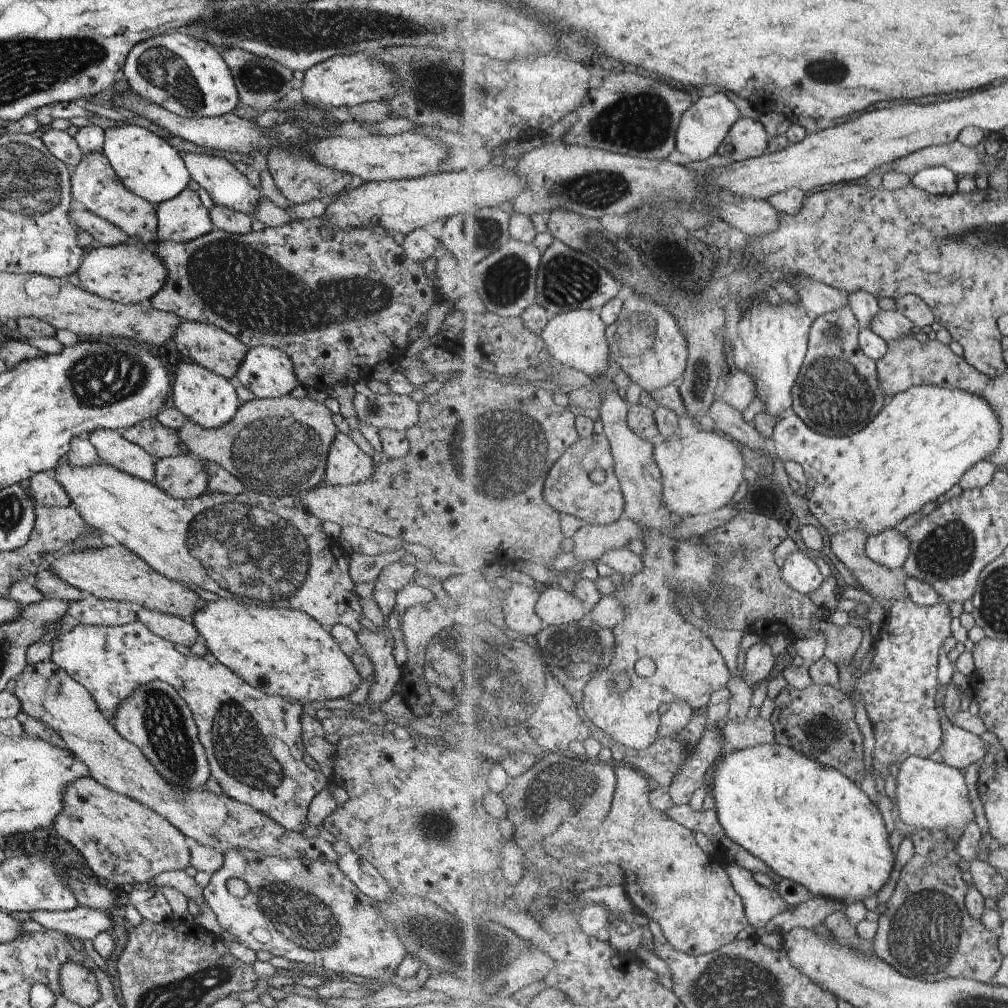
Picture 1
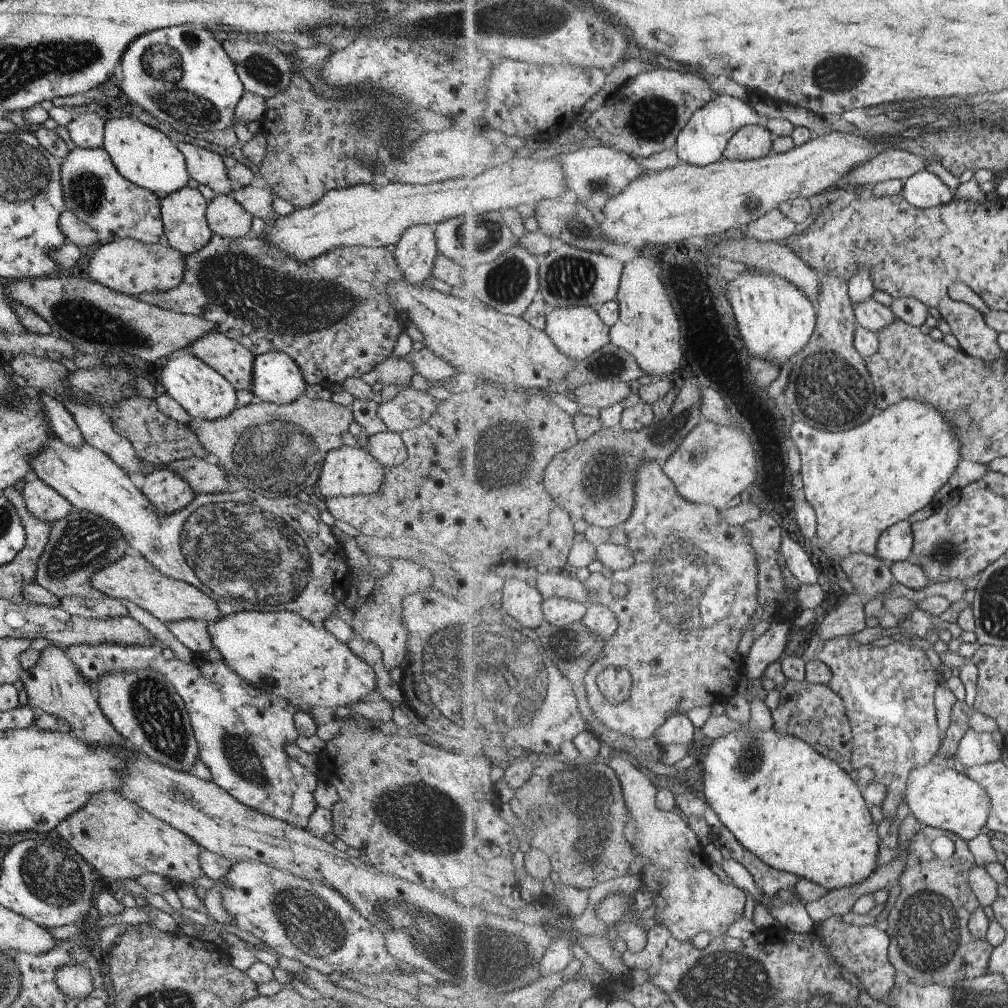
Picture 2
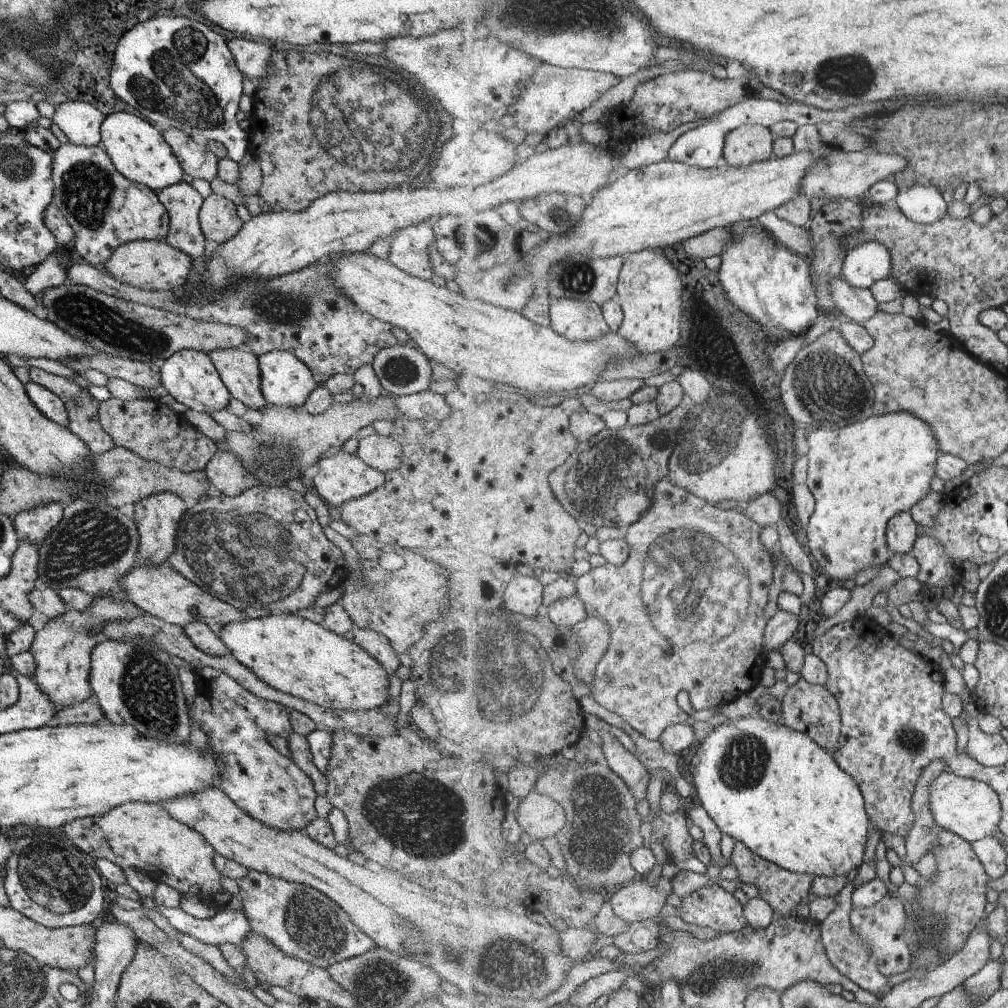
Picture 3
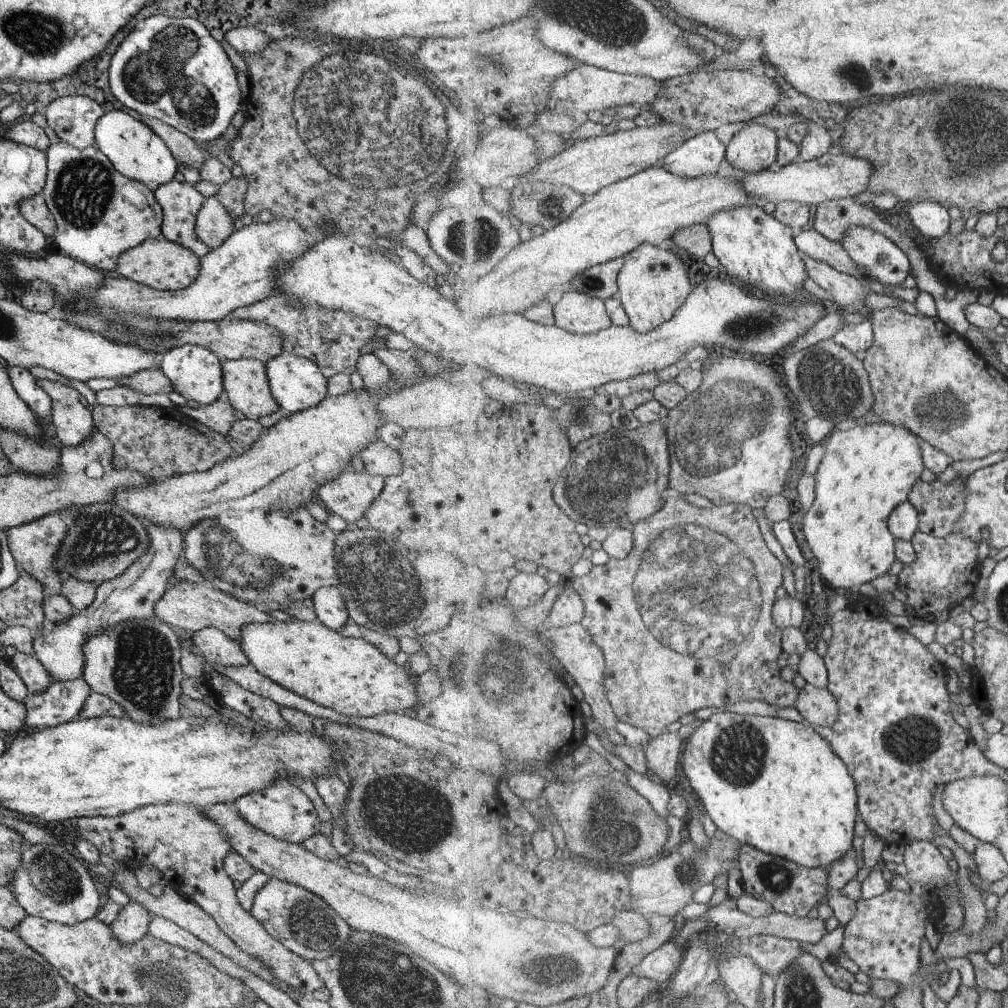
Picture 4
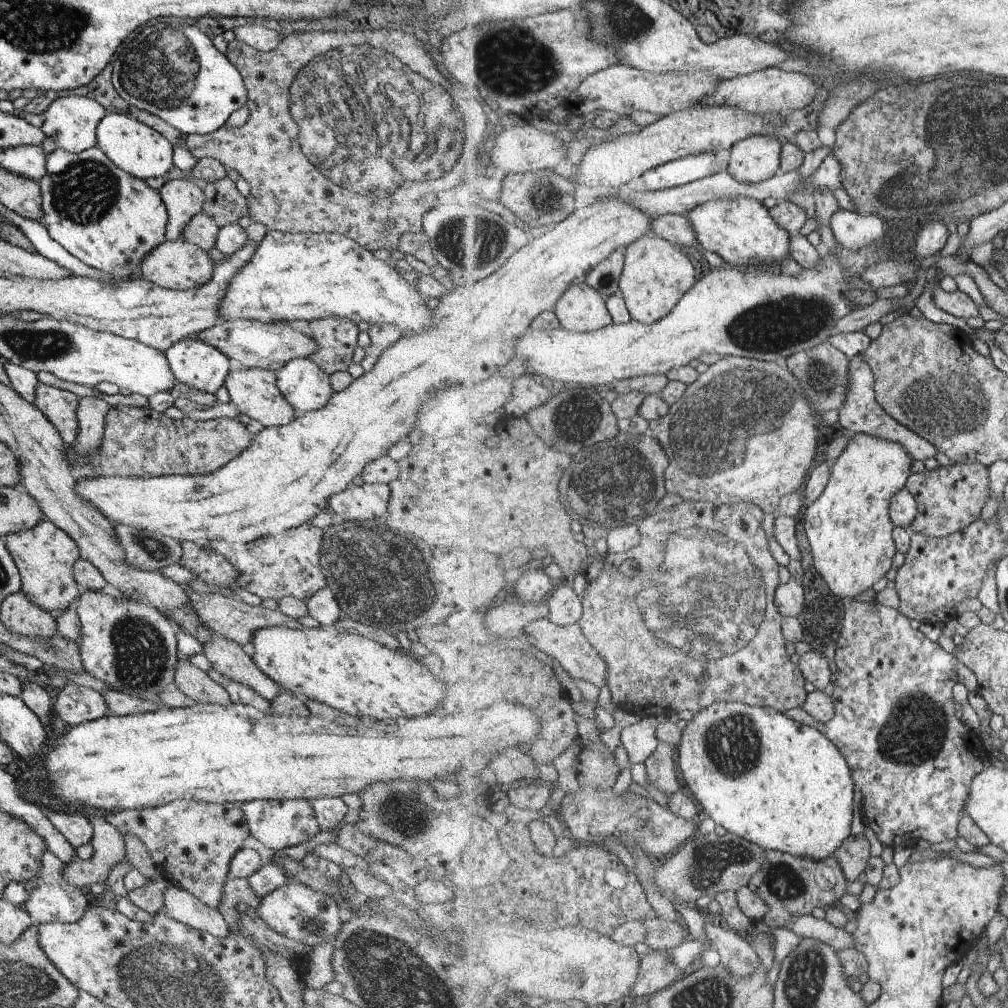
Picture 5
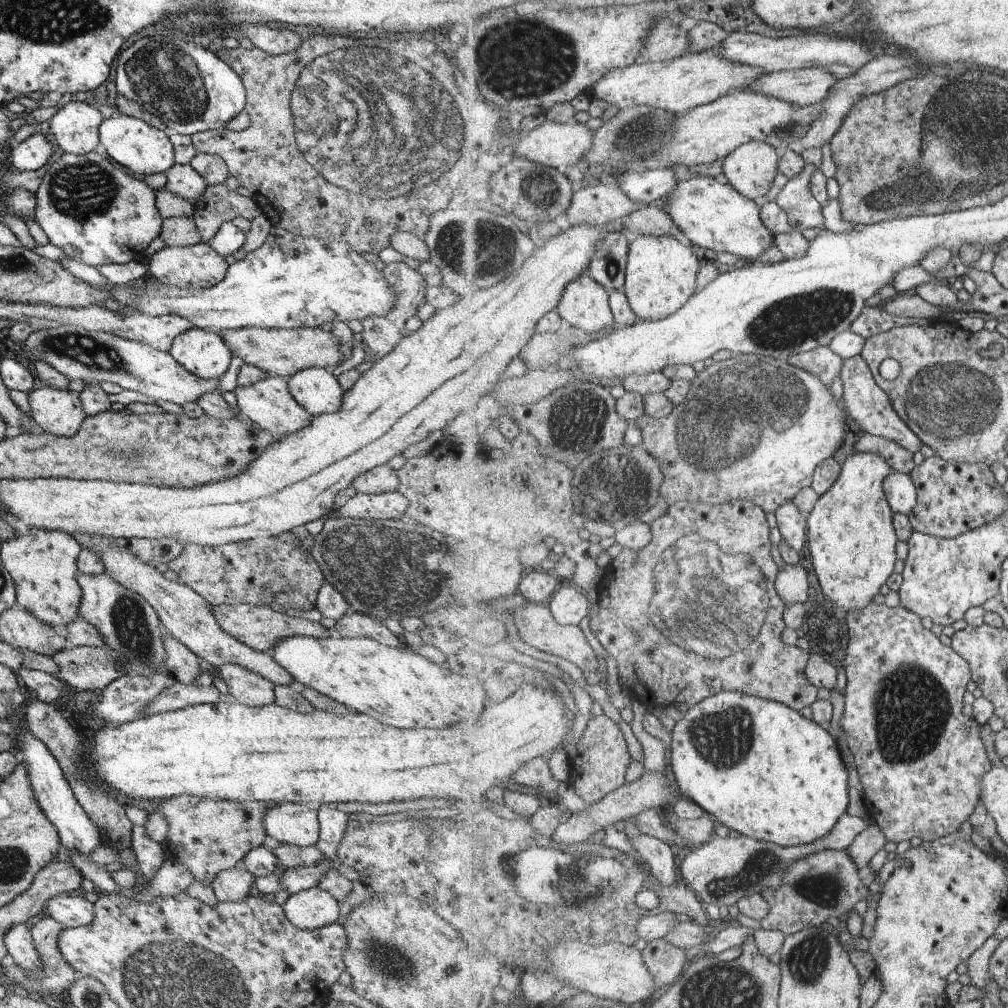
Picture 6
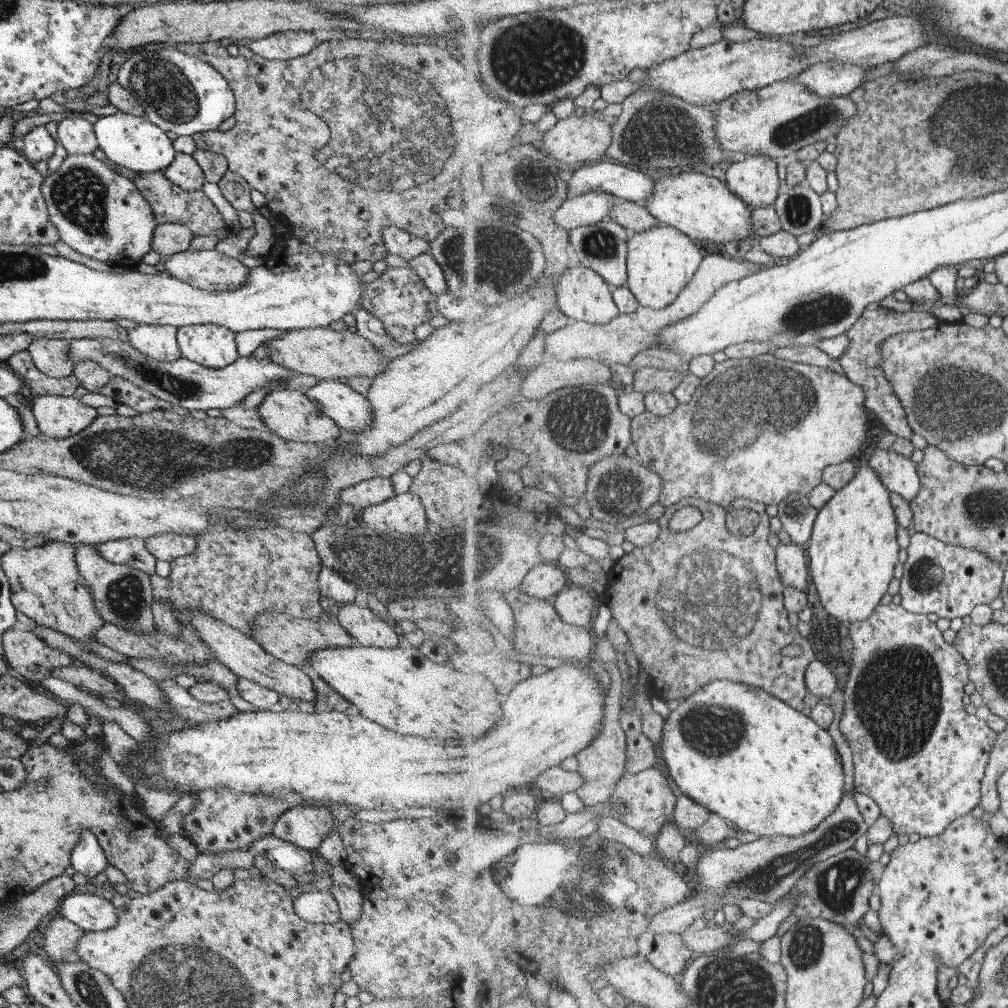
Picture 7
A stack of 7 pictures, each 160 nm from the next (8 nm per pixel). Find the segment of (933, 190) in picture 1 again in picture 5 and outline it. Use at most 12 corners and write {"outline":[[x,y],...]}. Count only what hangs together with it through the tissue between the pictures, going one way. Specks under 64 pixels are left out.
{"outline":[[945,222],[922,224],[915,257],[929,265],[947,246]]}

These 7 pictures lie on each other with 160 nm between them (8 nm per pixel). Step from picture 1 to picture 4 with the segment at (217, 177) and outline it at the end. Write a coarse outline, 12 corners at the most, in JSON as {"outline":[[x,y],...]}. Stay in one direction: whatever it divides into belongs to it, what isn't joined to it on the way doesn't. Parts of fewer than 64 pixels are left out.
{"outline":[[141,116],[178,162],[198,170],[203,151],[159,119]]}

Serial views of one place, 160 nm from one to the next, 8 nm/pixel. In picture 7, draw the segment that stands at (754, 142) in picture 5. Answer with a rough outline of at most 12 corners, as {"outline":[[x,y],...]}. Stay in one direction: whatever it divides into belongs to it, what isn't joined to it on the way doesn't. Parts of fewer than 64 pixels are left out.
{"outline":[[747,155],[726,184],[753,209],[774,206],[783,190],[775,160]]}

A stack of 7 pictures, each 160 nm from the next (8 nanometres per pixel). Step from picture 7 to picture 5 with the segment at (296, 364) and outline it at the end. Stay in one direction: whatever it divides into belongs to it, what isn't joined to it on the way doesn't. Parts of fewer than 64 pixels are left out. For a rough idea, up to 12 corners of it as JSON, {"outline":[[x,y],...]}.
{"outline":[[216,322],[194,337],[247,369],[307,359],[314,340],[289,325]]}

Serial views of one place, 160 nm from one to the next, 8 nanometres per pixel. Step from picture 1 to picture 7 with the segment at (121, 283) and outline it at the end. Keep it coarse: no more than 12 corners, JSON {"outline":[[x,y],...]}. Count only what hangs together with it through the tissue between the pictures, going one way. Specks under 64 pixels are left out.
{"outline":[[217,250],[177,252],[158,267],[203,291],[237,290],[249,269]]}

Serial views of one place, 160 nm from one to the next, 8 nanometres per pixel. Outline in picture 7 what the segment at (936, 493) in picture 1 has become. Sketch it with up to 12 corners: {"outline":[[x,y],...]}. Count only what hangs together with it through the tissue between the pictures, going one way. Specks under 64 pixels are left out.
{"outline":[[868,463],[819,511],[823,608],[868,620],[899,563],[889,490]]}

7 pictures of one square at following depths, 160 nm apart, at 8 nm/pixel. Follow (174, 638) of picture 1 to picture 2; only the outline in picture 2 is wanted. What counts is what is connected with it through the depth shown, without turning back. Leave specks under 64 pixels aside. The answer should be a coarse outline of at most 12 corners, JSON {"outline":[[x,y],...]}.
{"outline":[[171,621],[167,630],[192,654],[212,647],[205,621]]}

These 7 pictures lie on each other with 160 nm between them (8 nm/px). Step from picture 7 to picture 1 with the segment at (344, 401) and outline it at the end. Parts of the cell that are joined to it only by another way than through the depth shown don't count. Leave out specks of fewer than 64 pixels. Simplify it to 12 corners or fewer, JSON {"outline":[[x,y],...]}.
{"outline":[[248,349],[235,377],[257,399],[298,385],[291,359]]}

